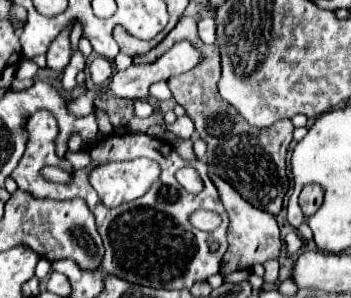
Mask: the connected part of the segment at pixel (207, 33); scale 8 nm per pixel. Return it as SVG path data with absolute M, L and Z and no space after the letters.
M203 20L203 22L197 22L197 34L199 38L205 42L205 44L213 44L215 42L215 22L209 22L209 20Z

